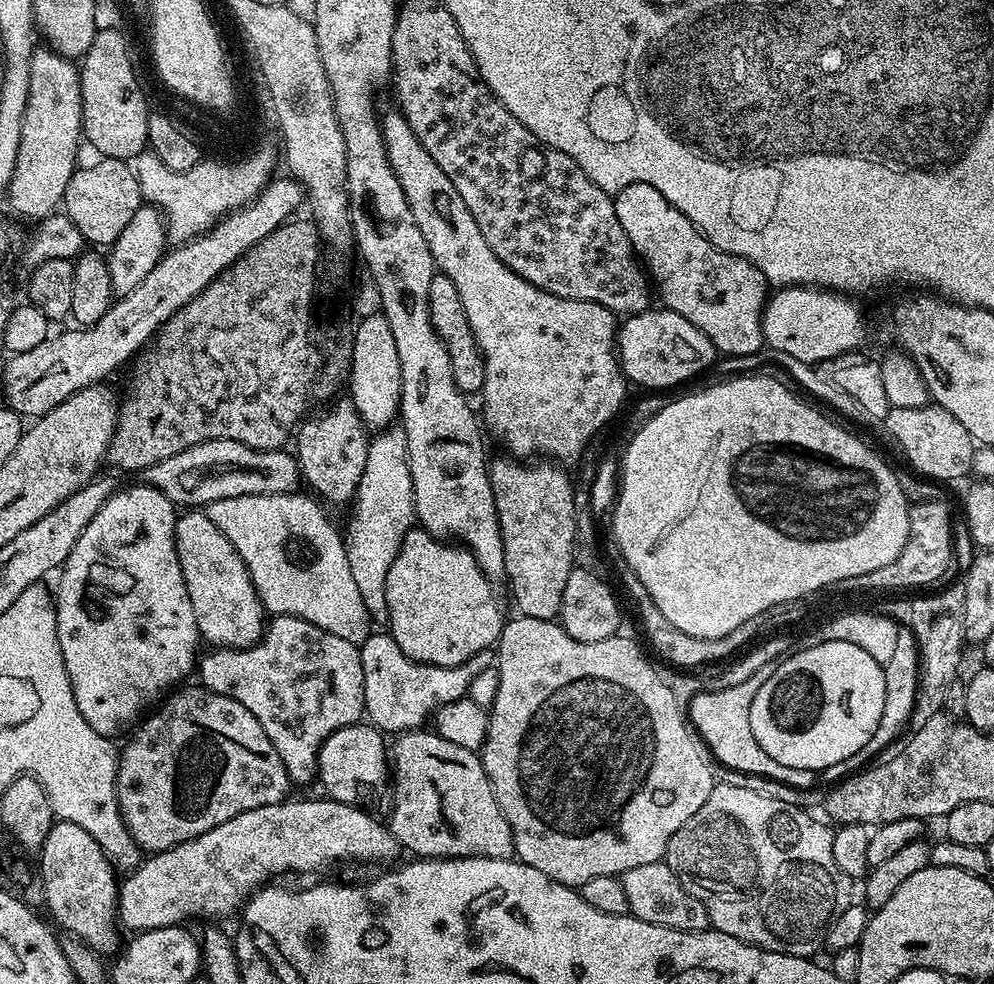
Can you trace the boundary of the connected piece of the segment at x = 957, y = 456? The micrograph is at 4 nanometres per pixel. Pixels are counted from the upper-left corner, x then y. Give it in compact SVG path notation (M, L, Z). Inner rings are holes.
M932 402L921 408L893 408L883 418L882 427L896 439L904 456L924 476L932 480L960 480L972 472L972 459L978 448L970 430L947 410Z

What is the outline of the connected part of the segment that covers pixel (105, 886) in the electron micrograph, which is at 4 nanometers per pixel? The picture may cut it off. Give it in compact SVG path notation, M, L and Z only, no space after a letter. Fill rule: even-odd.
M55 821L39 849L38 877L45 892L45 909L49 910L60 930L76 934L97 954L115 953L120 946L116 919L119 879L111 859L82 826Z

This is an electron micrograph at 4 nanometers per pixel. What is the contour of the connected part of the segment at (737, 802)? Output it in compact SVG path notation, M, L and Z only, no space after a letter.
M720 782L712 789L710 798L706 798L706 802L702 802L702 810L698 810L698 814L689 818L670 838L666 863L674 870L674 874L682 882L682 886L686 886L686 890L690 890L690 894L694 894L694 898L698 898L698 902L702 902L702 906L706 906L708 923L715 931L730 934L730 938L738 938L742 942L778 954L812 958L817 955L815 952L819 950L820 944L822 948L825 943L829 924L850 903L850 897L848 897L850 881L846 874L842 874L842 870L838 870L838 862L834 862L833 829L823 819L821 820L815 820L810 813L803 812L798 805L791 804L788 800L779 800L776 796L767 796L764 792L755 792L752 788L743 788L740 784Z

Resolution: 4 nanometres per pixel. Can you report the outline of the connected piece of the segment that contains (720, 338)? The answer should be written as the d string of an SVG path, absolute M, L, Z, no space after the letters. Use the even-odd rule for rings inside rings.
M634 182L630 186L626 186L622 191L615 193L614 210L618 214L618 222L622 222L622 230L626 230L626 238L630 238L632 243L632 251L643 262L646 267L647 275L650 277L651 283L660 291L659 303L663 307L668 308L674 314L682 314L682 318L686 318L686 322L690 322L694 326L698 326L698 330L702 330L712 340L717 353L732 356L737 352L740 356L752 356L759 348L765 347L764 331L762 330L762 322L764 321L764 306L770 295L770 285L764 279L763 274L758 271L749 260L744 260L740 256L735 256L729 252L723 252L713 246L711 242L700 233L694 226L694 222L690 222L690 218L686 218L686 214L682 214L682 210L675 208L673 204L666 198L662 198L662 194L658 190L654 190L654 186L650 186L646 182Z

